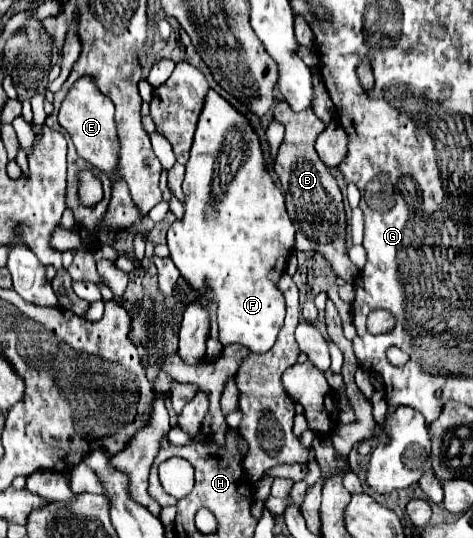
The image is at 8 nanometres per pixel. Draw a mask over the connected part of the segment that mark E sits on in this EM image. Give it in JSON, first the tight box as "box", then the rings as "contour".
{"box":[59,77,119,177],"contour":[[[91,77],[79,79],[59,109],[59,125],[69,133],[79,157],[89,161],[95,169],[109,173],[111,177],[115,173],[117,153],[119,153],[119,141],[117,141],[113,115],[115,115],[113,103],[97,89]]]}

